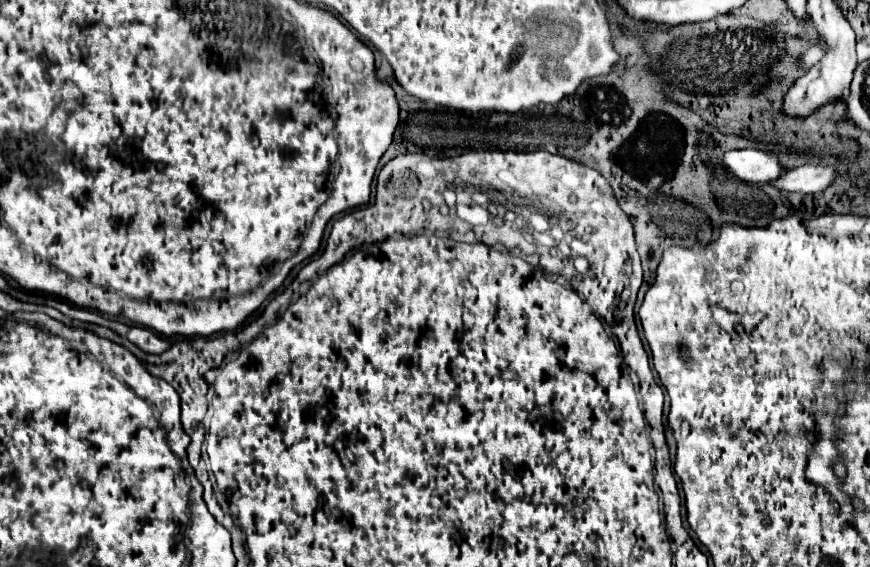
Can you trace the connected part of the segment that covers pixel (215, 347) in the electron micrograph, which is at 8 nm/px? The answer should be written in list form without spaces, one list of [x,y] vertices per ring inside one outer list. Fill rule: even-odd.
[[[185,338],[175,342],[167,352],[163,354],[145,354],[141,352],[137,346],[133,346],[133,354],[143,362],[143,366],[153,374],[153,376],[161,376],[163,380],[167,380],[177,394],[181,396],[181,422],[183,422],[183,430],[191,436],[191,444],[193,440],[205,440],[205,416],[207,416],[207,392],[209,392],[209,382],[205,380],[205,374],[213,368],[219,368],[223,364],[223,356],[225,352],[231,348],[231,342],[227,342],[227,338]]]

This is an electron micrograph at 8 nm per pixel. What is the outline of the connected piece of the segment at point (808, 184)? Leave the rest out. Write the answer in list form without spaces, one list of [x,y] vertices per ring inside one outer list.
[[[805,164],[795,170],[789,170],[781,180],[775,180],[773,186],[787,192],[823,192],[827,186],[831,186],[837,178],[837,170],[833,166],[823,164]]]

